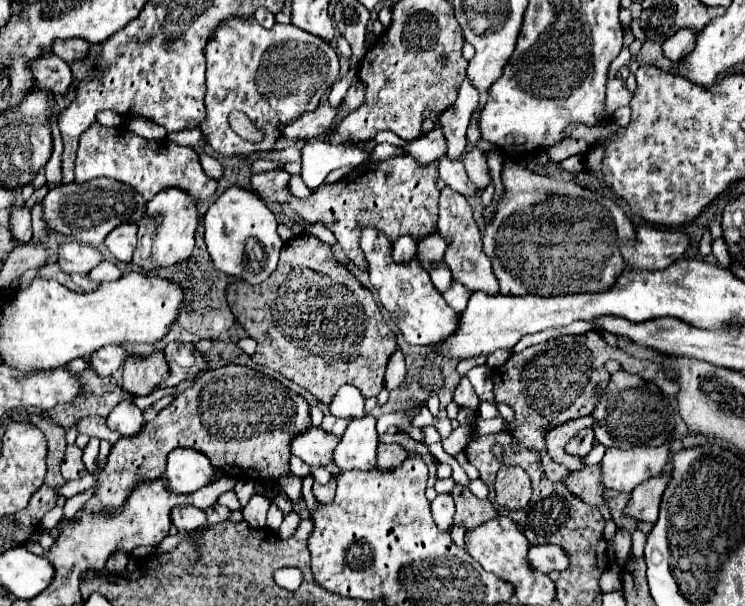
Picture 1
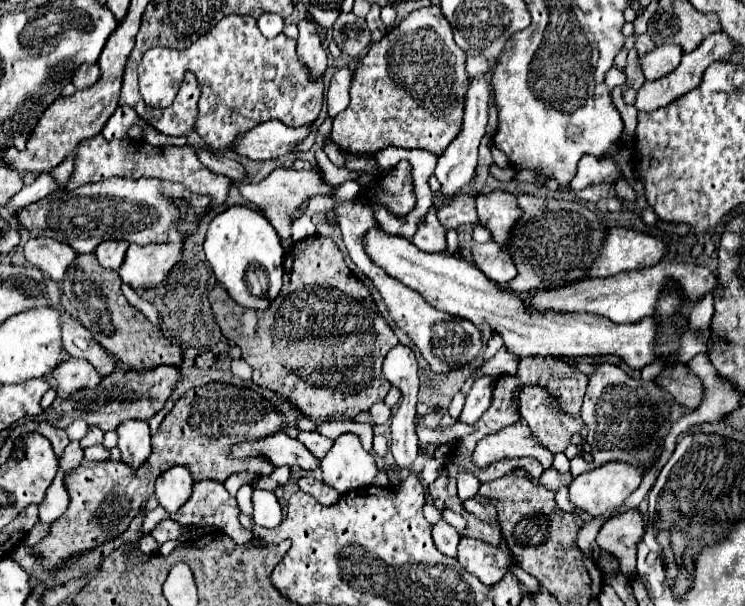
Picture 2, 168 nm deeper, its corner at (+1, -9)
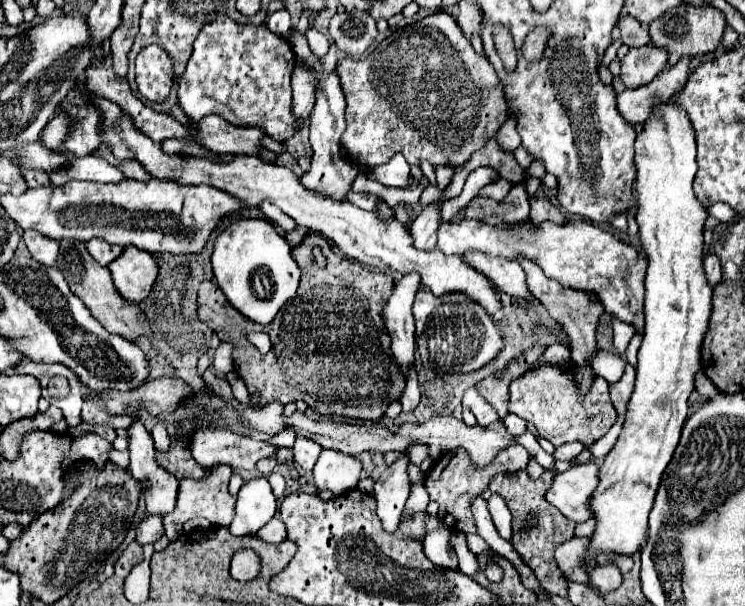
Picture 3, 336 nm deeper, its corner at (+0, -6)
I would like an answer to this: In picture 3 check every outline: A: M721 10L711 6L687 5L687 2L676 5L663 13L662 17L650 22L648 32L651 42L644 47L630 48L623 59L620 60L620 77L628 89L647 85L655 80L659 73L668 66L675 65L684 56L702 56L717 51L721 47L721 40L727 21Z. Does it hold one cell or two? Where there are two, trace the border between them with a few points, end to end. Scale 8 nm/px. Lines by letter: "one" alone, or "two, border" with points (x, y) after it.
A: two, border (651, 41), (653, 44), (667, 50), (668, 65)

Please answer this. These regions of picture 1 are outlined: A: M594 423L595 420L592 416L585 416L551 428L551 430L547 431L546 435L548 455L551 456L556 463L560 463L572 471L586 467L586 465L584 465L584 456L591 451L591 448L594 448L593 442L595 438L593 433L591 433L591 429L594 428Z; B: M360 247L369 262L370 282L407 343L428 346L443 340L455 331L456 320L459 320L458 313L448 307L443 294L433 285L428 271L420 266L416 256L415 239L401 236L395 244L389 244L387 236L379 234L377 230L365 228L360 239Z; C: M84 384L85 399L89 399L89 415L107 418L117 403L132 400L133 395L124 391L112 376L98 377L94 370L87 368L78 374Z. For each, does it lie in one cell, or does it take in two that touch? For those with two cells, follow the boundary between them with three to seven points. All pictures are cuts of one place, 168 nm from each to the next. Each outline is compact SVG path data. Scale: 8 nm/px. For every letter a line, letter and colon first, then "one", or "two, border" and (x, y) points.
A: two, border (590, 429), (583, 429), (565, 445), (565, 448), (571, 454), (583, 456)
B: two, border (392, 244), (391, 257), (396, 262), (408, 262), (415, 255)
C: one

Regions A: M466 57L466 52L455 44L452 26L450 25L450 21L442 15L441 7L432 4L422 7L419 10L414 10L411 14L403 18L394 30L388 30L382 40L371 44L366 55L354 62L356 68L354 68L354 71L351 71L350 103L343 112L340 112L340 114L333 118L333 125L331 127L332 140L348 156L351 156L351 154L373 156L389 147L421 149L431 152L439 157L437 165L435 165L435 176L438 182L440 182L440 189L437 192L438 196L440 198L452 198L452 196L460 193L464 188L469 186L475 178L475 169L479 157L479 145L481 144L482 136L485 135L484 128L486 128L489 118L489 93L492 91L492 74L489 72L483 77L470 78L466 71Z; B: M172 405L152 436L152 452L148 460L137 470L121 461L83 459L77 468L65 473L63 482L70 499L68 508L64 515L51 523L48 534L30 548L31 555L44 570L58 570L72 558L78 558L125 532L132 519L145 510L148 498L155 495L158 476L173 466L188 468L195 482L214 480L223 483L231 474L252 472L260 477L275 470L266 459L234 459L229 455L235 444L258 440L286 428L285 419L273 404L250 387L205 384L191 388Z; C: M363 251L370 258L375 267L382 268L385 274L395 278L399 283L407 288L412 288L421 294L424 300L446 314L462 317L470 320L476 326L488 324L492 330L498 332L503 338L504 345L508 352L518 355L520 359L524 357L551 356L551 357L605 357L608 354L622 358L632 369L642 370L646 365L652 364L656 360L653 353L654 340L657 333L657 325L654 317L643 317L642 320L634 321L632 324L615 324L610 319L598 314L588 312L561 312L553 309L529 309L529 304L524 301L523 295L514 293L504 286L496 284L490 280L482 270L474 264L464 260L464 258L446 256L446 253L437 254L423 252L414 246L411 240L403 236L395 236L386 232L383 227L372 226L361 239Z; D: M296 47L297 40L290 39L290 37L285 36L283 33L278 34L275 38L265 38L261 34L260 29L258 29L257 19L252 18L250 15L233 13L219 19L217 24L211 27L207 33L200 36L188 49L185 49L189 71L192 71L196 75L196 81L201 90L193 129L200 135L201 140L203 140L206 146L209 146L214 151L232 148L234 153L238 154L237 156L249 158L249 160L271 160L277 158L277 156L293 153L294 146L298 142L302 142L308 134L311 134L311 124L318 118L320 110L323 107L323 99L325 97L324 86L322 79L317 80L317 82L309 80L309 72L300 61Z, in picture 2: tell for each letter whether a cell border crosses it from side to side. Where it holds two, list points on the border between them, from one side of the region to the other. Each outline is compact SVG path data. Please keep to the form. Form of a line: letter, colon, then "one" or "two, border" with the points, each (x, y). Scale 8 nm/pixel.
A: two, border (471, 78), (465, 93), (461, 129), (439, 157)
B: one
C: one
D: two, border (310, 125), (292, 127), (279, 119), (268, 119), (241, 133), (233, 141), (232, 147)

